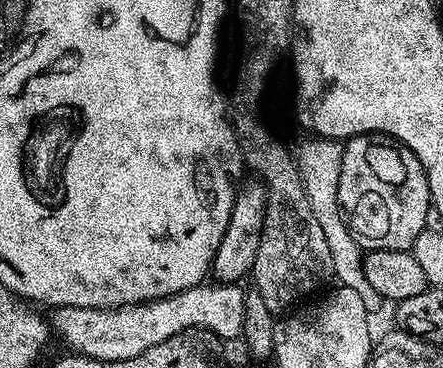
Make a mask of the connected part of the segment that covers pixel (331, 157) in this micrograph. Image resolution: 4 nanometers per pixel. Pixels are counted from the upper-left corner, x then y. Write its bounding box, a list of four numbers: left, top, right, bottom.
[295,136,385,315]

